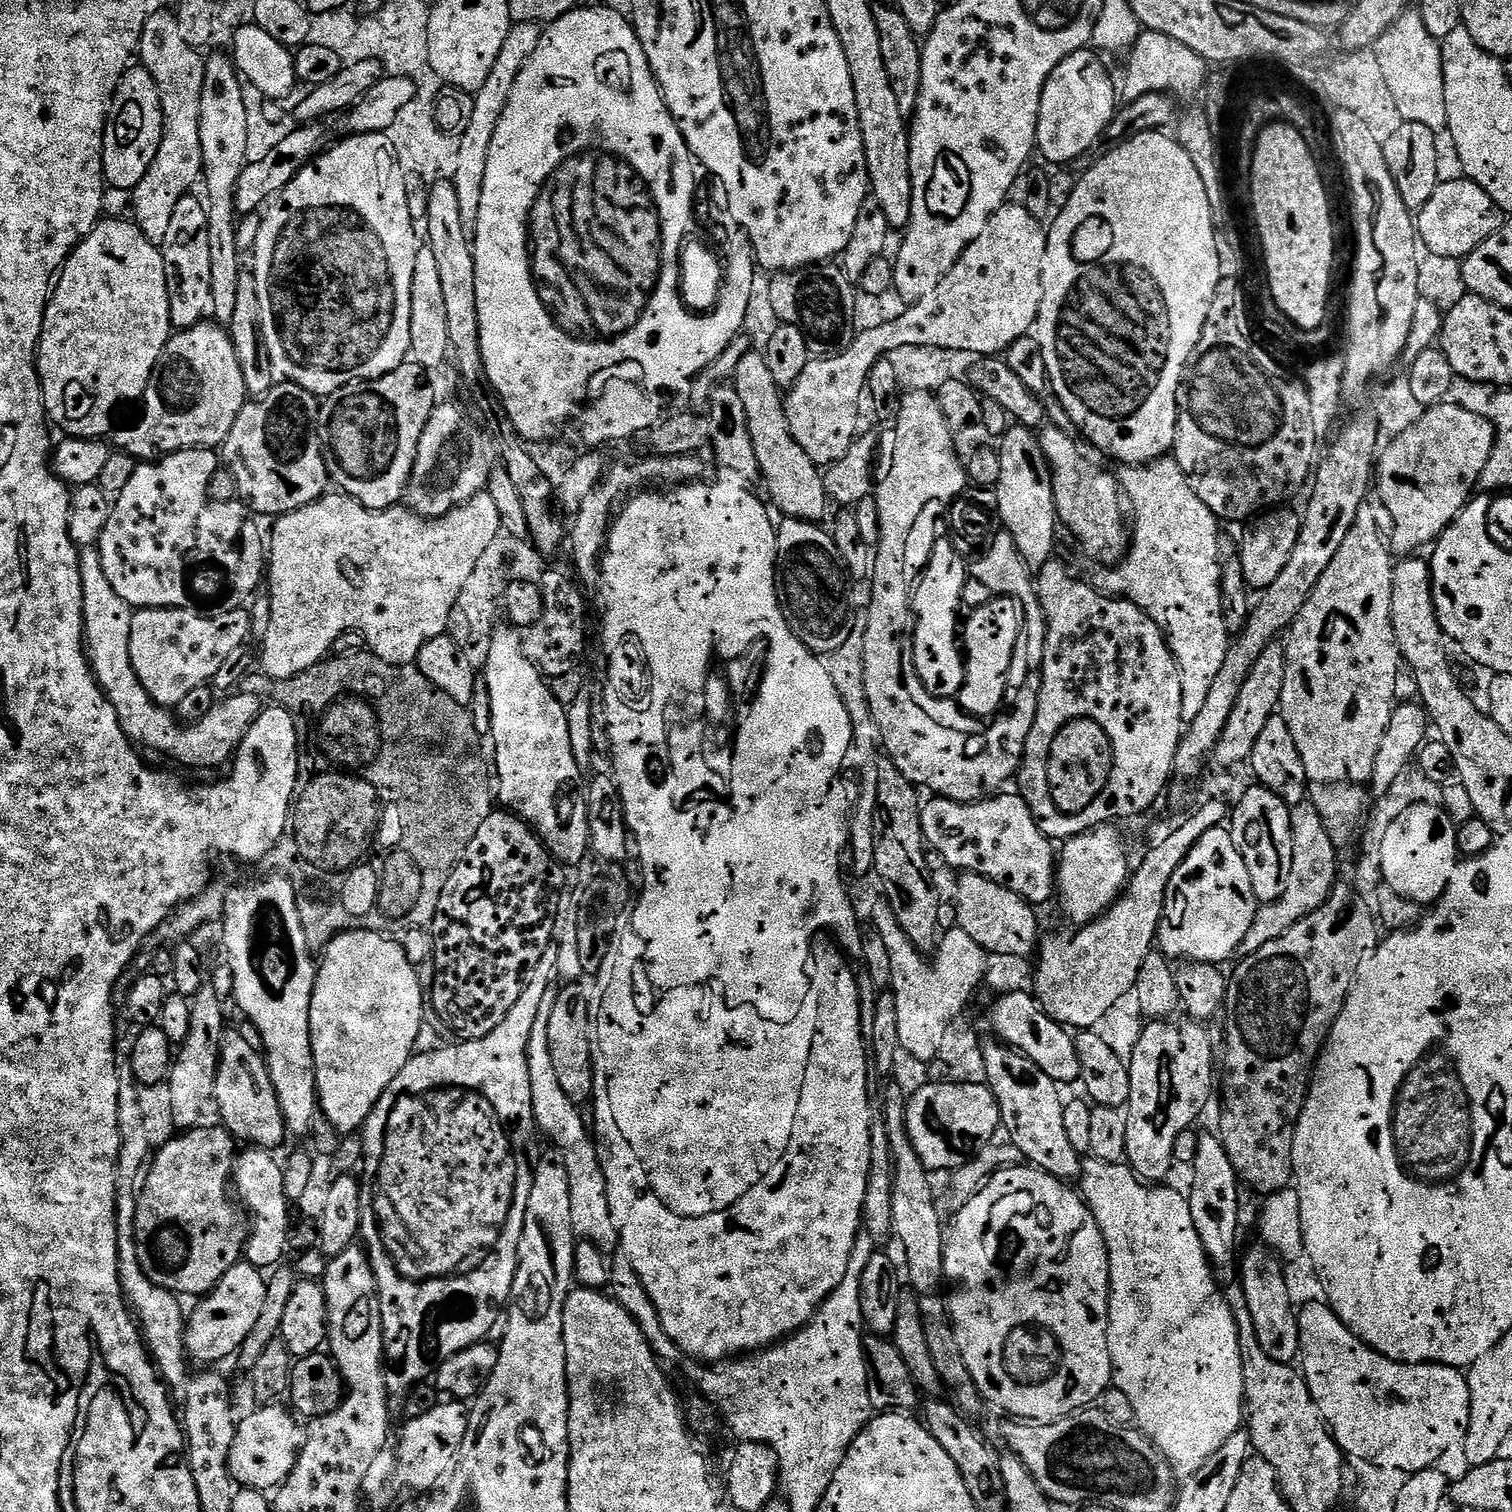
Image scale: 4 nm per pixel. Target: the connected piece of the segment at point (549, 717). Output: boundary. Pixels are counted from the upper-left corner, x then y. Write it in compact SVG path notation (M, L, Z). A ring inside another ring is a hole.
M497 627L486 645L488 657L484 660L482 680L490 694L490 740L496 743L496 776L500 779L500 800L504 803L501 805L530 825L532 831L544 841L544 847L551 852L553 860L564 866L583 865L590 852L586 780L571 749L565 705L560 705L555 694L548 689L549 681L536 667L531 655L526 654L525 641L515 627Z

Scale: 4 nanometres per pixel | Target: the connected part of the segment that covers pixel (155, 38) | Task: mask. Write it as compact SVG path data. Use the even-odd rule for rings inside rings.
M153 11L148 17L146 22L145 32L142 34L142 38L138 47L138 60L143 68L148 71L154 78L154 82L158 86L158 94L160 95L160 105L162 106L162 114L164 115L164 137L160 143L160 149L158 154L154 158L154 162L150 166L150 170L146 174L146 178L142 178L142 182L138 182L136 188L131 189L130 196L132 196L132 208L136 211L134 215L134 222L144 233L148 241L154 245L160 246L163 239L166 238L166 234L169 231L170 218L173 217L175 210L177 209L178 202L182 201L184 196L189 195L193 191L192 187L197 187L198 181L201 179L204 171L204 159L202 158L202 134L200 133L200 115L202 114L202 82L204 81L204 66L206 63L205 57L201 55L197 49L192 48L186 44L185 39L182 38L181 31L179 29L179 18L175 11L172 12L156 12Z

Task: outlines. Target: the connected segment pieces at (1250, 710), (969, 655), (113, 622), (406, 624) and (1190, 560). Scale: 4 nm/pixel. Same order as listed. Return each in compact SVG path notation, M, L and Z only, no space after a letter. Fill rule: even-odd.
M1274 642L1270 646L1266 646L1266 650L1262 650L1262 658L1258 658L1258 662L1254 662L1254 670L1250 670L1246 682L1242 682L1242 690L1238 694L1238 702L1234 702L1234 710L1230 710L1226 730L1222 730L1222 738L1218 738L1216 749L1210 753L1211 759L1213 761L1217 760L1221 764L1219 766L1221 769L1225 770L1236 763L1247 761L1254 750L1254 742L1258 742L1258 734L1262 734L1266 722L1270 722L1270 718L1277 715L1280 699L1282 698L1282 682L1286 682L1284 650L1285 645L1280 642Z
M1021 604L1017 608L1008 608L1008 616L1000 616L1000 620L1004 620L1004 624L1000 624L1000 628L1004 628L1004 632L1000 632L1004 640L976 640L976 644L984 644L984 648L964 648L964 660L959 660L962 668L961 682L952 700L957 704L958 714L964 715L965 719L973 718L988 722L1001 713L1007 694L1010 666L1014 661L1015 647L1018 646L1019 636L1024 634L1027 616L1028 612Z
M99 547L80 549L80 573L84 595L84 639L92 672L120 719L120 725L133 745L153 748L168 756L184 760L188 768L214 768L227 765L245 738L253 721L264 709L263 697L244 690L229 695L224 704L213 703L209 714L196 726L185 727L169 709L154 703L142 686L130 662L130 634L134 610L118 594L106 578Z
M487 490L479 492L470 502L450 510L445 516L440 516L436 520L429 520L423 516L416 515L415 512L404 506L388 508L385 512L375 512L369 508L363 508L352 496L343 494L325 494L313 504L302 506L298 510L288 512L279 517L270 532L270 555L266 560L266 595L270 602L270 630L262 638L264 653L258 656L258 664L263 675L269 676L272 680L293 680L296 676L303 676L306 670L310 670L315 664L321 663L333 651L339 636L344 636L347 632L361 632L364 640L369 644L371 655L379 660L389 662L391 660L411 660L416 655L418 647L426 646L428 640L433 640L445 635L450 622L450 610L454 610L459 602L459 595L462 588L469 581L470 574L474 571L474 566L478 563L478 558L486 551L486 546L494 541L496 536L501 535L502 529L498 516L498 509L494 506L494 501Z
M1174 458L1153 460L1150 464L1124 466L1119 469L1121 493L1130 505L1130 547L1127 556L1115 566L1100 566L1090 577L1090 583L1097 592L1106 596L1127 598L1131 604L1137 604L1160 629L1168 642L1182 678L1182 718L1186 722L1198 718L1206 698L1210 695L1210 686L1226 662L1230 637L1223 620L1223 594L1221 592L1220 528L1221 521L1194 494L1188 475L1178 466Z

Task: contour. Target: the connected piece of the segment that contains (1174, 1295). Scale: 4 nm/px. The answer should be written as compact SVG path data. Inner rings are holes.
M1088 1158L1081 1163L1078 1177L1082 1199L1098 1222L1108 1251L1112 1384L1130 1398L1136 1415L1135 1427L1165 1456L1173 1474L1186 1478L1195 1474L1230 1434L1241 1431L1246 1405L1240 1332L1195 1230L1187 1195L1167 1186L1146 1186L1139 1176L1129 1172L1127 1163L1111 1164ZM1126 1174L1129 1180L1120 1180Z

